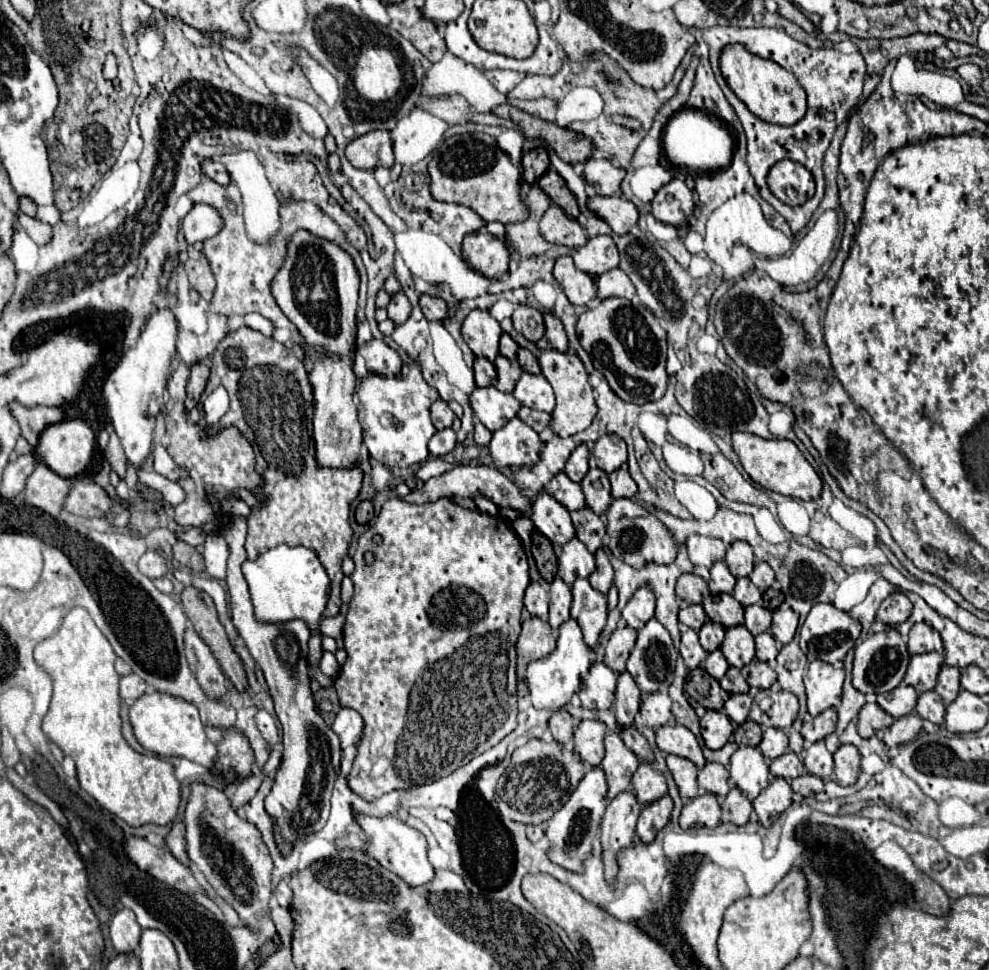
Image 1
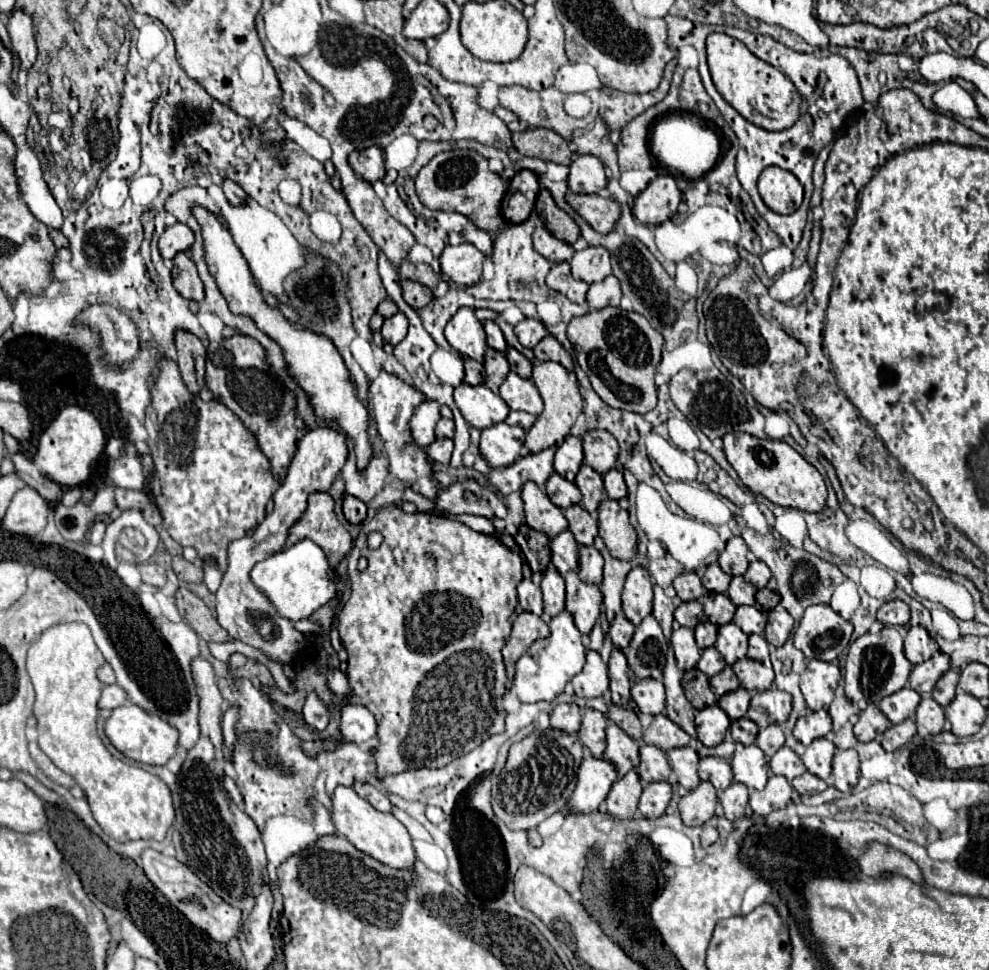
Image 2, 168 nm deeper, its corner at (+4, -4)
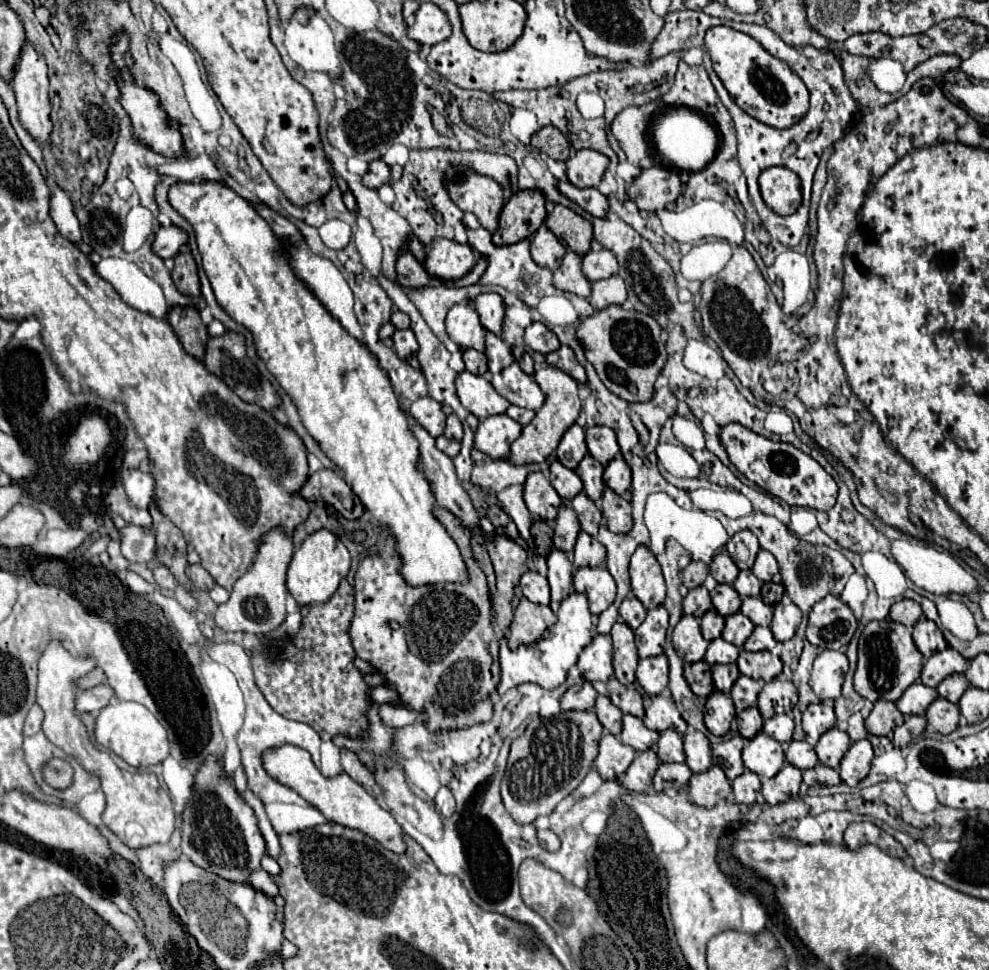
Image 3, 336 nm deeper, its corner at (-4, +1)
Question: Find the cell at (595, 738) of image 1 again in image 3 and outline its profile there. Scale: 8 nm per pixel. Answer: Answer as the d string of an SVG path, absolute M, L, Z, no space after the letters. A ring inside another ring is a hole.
M600 695L596 699L596 715L598 715L600 723L604 725L604 729L608 733L620 735L620 731L622 731L622 711L612 705L608 695Z

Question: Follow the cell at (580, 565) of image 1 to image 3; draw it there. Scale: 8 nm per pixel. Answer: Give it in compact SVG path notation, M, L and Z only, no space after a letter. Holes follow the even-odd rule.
M568 501L560 505L556 515L556 527L554 527L554 547L564 551L568 557L572 557L572 545L576 545L576 537L580 533L578 517Z

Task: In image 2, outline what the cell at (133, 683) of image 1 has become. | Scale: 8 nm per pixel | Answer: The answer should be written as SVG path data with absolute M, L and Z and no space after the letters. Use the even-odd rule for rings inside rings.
M112 684L112 686L102 688L102 696L100 696L100 708L102 710L114 710L118 706L124 706L126 702L128 702L128 694L120 686Z

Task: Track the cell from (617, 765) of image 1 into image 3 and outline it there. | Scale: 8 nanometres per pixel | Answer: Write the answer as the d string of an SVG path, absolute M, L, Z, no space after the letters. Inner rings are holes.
M624 715L624 729L620 733L620 741L624 741L626 745L634 747L636 751L644 751L644 749L654 747L658 737L660 735L656 731L648 729L640 717Z

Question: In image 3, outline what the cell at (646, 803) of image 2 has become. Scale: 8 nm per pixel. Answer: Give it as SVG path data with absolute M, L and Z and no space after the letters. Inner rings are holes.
M662 763L654 775L654 789L664 791L668 787L680 789L682 785L688 783L692 771L688 769L686 763Z

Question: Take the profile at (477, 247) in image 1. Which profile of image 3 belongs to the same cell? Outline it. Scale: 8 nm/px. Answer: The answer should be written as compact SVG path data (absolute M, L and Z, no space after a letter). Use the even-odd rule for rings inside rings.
M434 239L422 267L426 269L428 277L436 277L442 281L458 281L474 267L474 263L476 253L470 245L462 245L450 239Z

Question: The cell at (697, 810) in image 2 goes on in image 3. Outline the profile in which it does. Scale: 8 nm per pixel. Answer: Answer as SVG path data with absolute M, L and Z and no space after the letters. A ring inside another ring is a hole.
M712 765L704 773L694 773L690 777L690 791L688 797L692 803L700 807L712 807L720 799L726 799L732 793L730 781L726 779L724 771L718 765Z

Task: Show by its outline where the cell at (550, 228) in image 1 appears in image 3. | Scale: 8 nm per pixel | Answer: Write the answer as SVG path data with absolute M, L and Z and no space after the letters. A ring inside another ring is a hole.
M542 225L534 233L534 237L530 237L530 255L534 263L540 267L556 271L560 267L564 253L566 253L566 247L546 225Z

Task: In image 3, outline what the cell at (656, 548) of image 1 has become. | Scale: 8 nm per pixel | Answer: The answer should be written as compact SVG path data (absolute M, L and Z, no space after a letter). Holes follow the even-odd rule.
M608 487L604 489L604 497L602 497L602 513L608 523L608 529L614 533L628 533L628 529L632 527L630 503Z

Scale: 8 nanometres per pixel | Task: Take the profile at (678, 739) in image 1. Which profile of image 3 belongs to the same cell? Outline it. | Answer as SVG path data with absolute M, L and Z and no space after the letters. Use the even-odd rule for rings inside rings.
M654 695L648 699L644 723L650 729L664 731L664 729L676 729L680 733L686 733L686 721L680 717L680 711L676 709L676 703L672 697Z

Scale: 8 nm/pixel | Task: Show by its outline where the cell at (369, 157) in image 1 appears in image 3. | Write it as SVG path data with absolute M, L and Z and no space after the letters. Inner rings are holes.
M382 159L372 161L368 173L362 177L362 185L366 185L368 189L378 189L380 185L390 181L390 167L384 165Z

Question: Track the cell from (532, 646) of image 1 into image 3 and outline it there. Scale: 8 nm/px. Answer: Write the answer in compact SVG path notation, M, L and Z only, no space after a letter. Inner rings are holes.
M520 599L520 603L514 609L514 619L510 623L508 633L508 645L510 649L516 649L522 643L538 641L542 633L556 623L556 615L546 605L530 603L528 599Z

